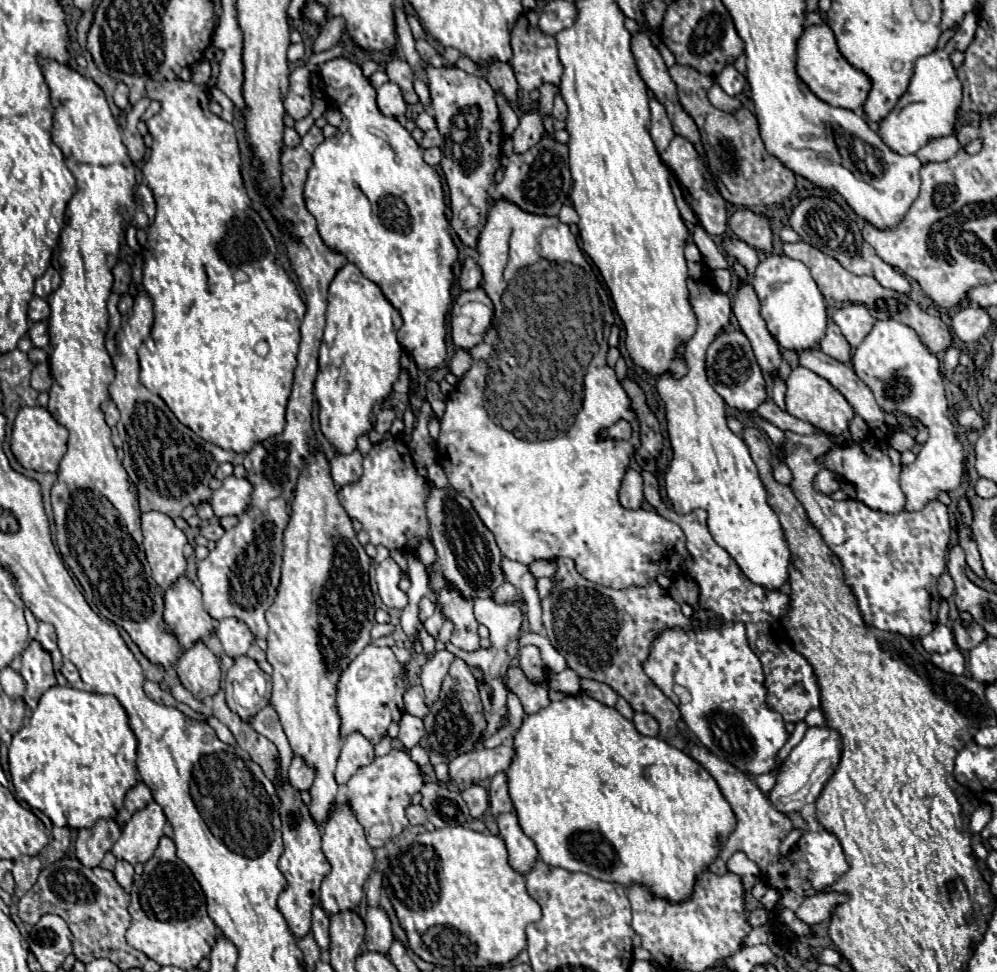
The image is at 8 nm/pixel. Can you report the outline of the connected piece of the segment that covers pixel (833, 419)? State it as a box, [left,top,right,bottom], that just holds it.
[786,367,854,433]

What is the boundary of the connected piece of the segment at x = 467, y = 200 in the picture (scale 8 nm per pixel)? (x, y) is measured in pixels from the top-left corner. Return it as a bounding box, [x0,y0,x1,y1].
[426,65,502,249]

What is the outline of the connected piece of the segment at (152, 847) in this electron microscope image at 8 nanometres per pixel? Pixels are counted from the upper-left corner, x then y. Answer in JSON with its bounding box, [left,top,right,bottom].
[112,801,166,865]

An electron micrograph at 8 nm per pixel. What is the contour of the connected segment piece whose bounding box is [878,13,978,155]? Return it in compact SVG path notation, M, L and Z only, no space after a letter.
M968 13L962 25L958 25L956 35L948 41L948 45L942 51L934 51L930 55L916 59L908 91L898 99L896 107L878 123L878 135L892 151L900 155L910 155L916 153L920 147L924 147L928 141L954 133L956 111L962 101L962 85L948 57L952 51L966 49L972 43L976 27L978 27L978 17L974 13Z

